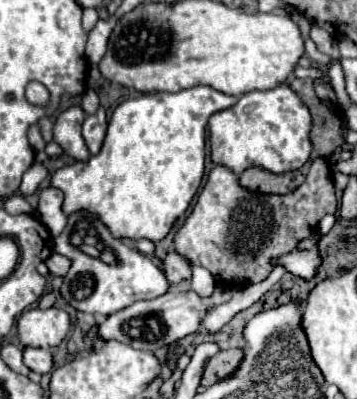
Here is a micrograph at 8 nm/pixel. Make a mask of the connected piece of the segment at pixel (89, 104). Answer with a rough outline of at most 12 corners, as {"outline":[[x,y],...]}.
{"outline":[[94,90],[82,94],[82,108],[86,114],[98,110],[98,96]]}

